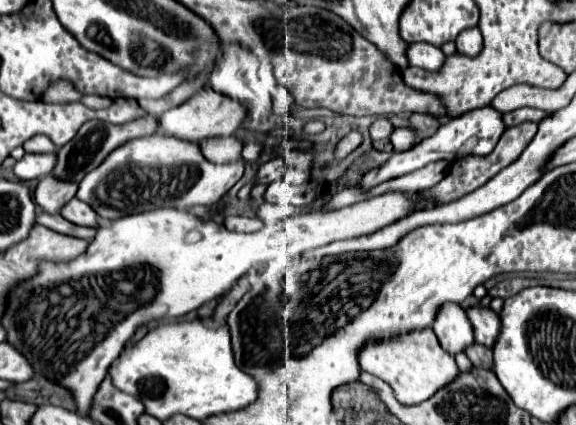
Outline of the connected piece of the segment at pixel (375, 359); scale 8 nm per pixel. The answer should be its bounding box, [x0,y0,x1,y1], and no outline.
[360,327,458,405]

